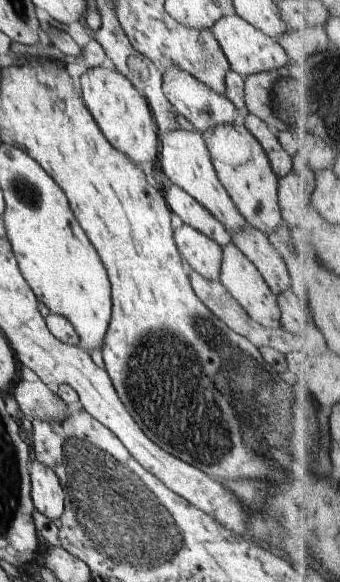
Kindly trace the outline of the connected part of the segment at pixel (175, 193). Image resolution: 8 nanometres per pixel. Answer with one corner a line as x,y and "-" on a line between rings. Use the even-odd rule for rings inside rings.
172,185
164,194
167,206
186,224
212,238
222,248
232,242
230,232
192,196

